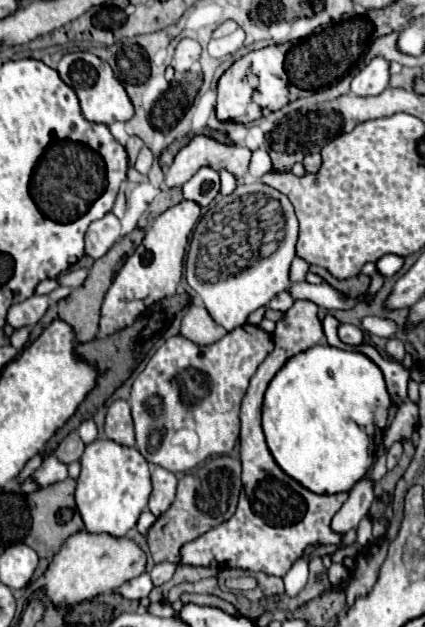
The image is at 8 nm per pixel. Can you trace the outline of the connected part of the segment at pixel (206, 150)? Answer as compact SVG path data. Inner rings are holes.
M194 137L186 147L178 151L174 157L174 163L170 165L164 187L182 187L192 173L200 167L212 167L212 169L222 169L226 167L232 175L244 177L250 165L250 151L246 147L238 145L222 145L210 137Z

